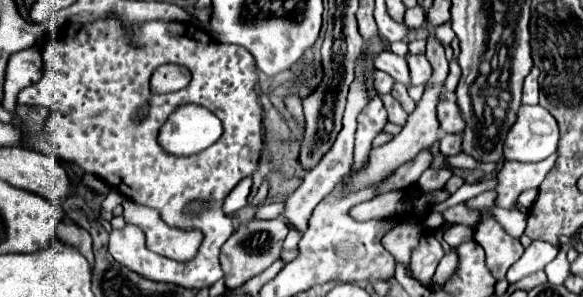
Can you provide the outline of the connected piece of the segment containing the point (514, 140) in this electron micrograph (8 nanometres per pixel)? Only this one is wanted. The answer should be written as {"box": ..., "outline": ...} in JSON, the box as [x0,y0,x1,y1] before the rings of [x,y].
{"box":[504,106,560,162],"outline":[[[520,106],[518,120],[504,144],[506,160],[540,162],[556,152],[560,140],[558,122],[542,106]]]}

